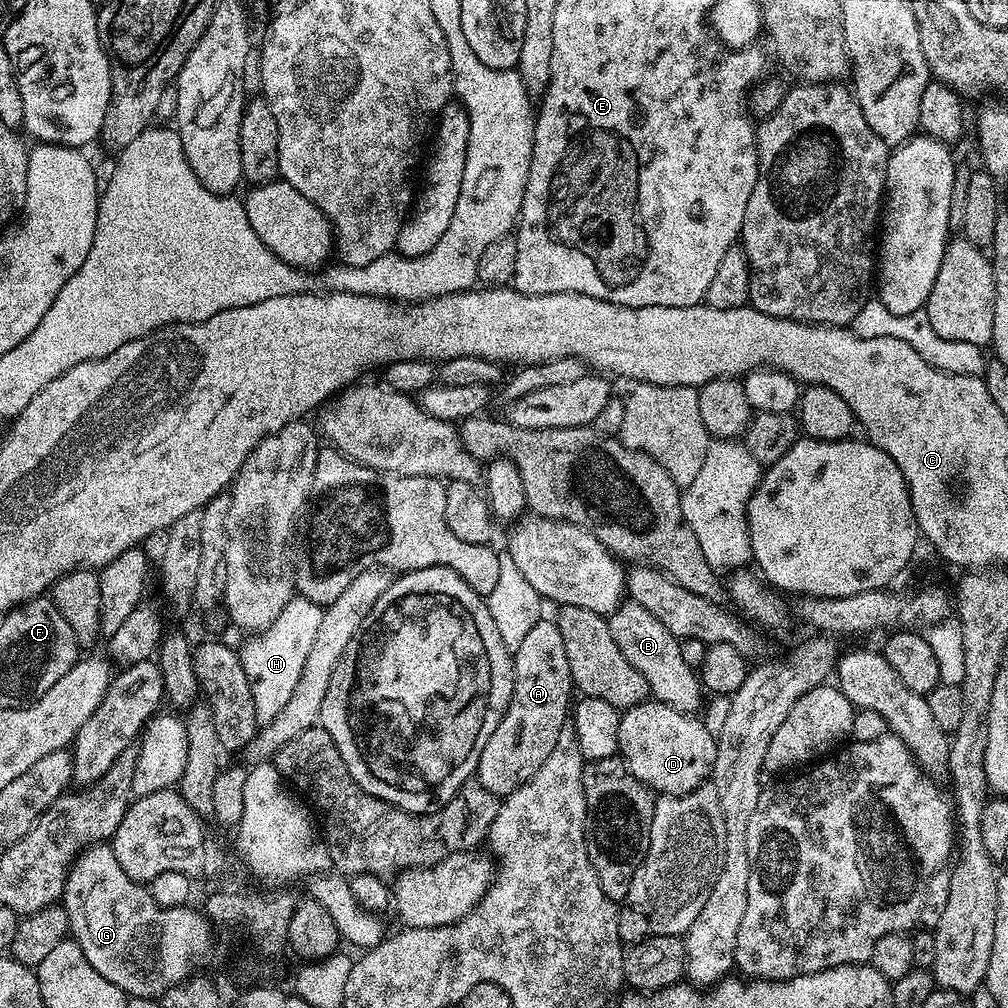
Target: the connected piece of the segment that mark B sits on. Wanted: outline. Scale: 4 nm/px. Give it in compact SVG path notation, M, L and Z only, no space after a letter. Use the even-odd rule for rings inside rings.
M623 603L611 616L607 617L610 634L614 634L614 642L618 642L618 650L626 654L626 662L646 678L649 693L659 703L670 706L679 712L699 713L702 685L697 669L686 666L682 659L680 640L650 614L641 604Z

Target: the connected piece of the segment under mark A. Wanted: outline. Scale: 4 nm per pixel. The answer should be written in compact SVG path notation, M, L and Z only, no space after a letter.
M541 618L527 631L526 638L514 652L512 661L514 690L512 701L498 722L494 734L482 749L474 776L482 786L498 797L505 797L518 790L534 773L562 734L562 726L569 723L570 705L574 700L574 685L570 674L570 662L566 662L566 645L562 642L562 630L555 619Z

